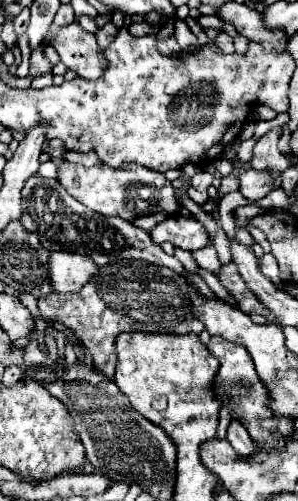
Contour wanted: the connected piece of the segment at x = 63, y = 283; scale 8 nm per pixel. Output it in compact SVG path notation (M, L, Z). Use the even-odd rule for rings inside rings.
M51 252L49 254L49 280L57 294L79 292L97 270L95 262L85 254Z

